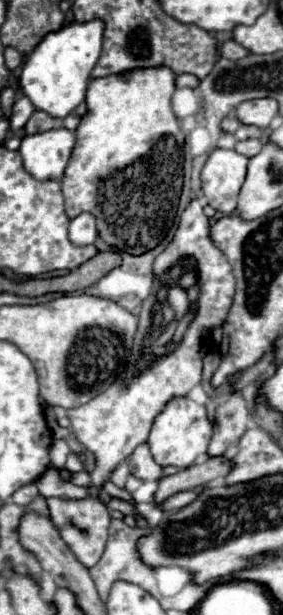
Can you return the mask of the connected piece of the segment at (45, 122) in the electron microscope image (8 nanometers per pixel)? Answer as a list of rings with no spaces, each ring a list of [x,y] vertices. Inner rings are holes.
[[[33,112],[31,114],[31,118],[29,118],[29,122],[25,124],[25,134],[37,134],[37,132],[47,132],[47,130],[51,130],[55,126],[55,120],[49,116],[49,114],[45,114],[45,112]]]

